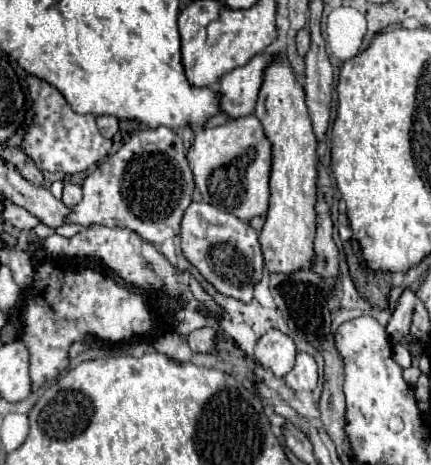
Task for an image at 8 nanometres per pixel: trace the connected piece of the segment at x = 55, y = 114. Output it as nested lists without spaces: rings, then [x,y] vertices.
[[[30,76],[28,78],[30,98],[34,102],[34,126],[26,132],[22,146],[26,148],[26,154],[34,160],[34,164],[40,170],[46,172],[60,172],[66,176],[82,174],[90,166],[96,166],[100,158],[104,158],[110,148],[112,140],[106,140],[98,128],[96,118],[92,114],[76,114],[66,98],[48,82]]]

